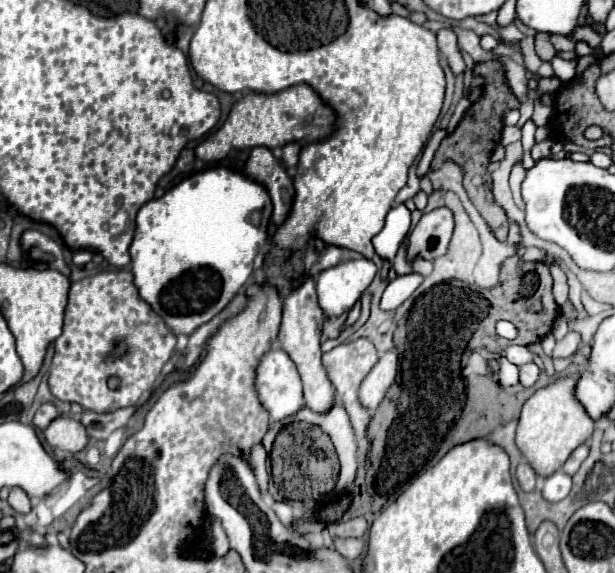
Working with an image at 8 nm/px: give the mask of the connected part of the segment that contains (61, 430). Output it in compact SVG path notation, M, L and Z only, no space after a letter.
M59 416L57 420L53 420L53 424L45 430L45 440L53 448L61 448L73 454L81 452L89 442L85 426L71 416Z

